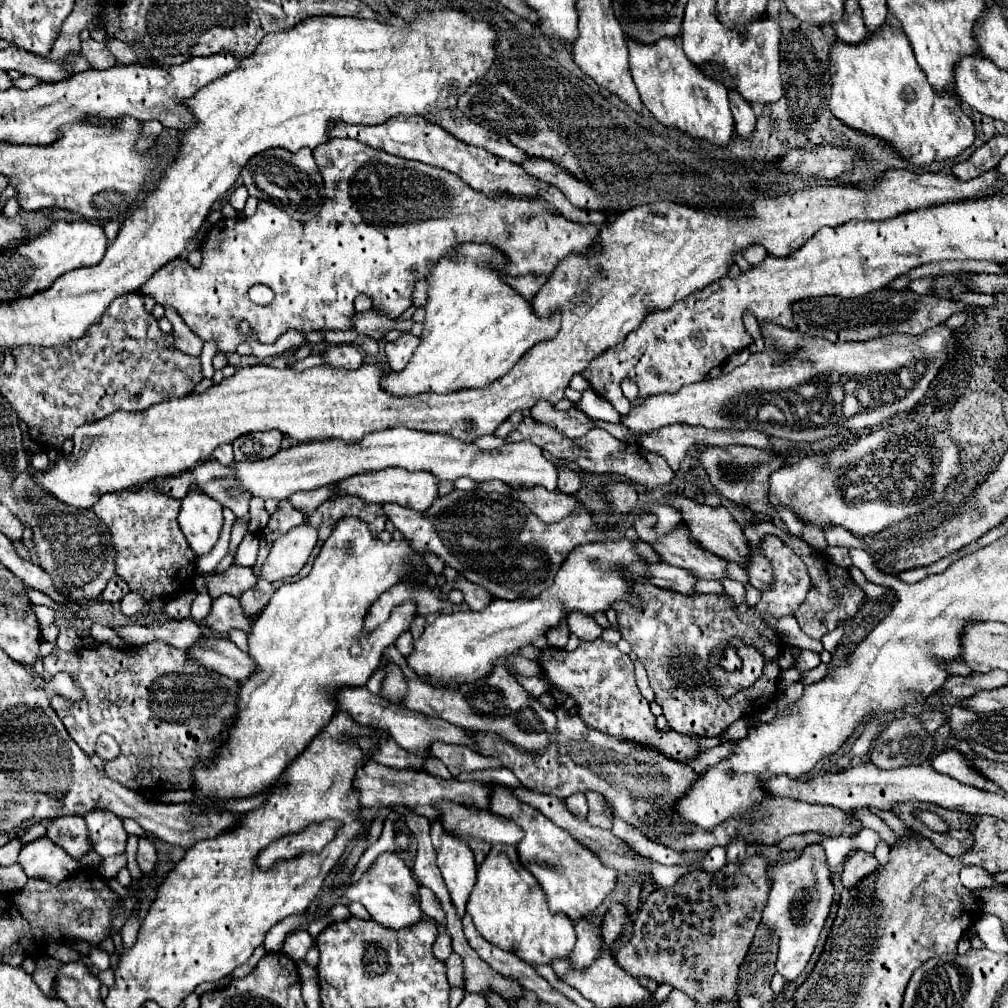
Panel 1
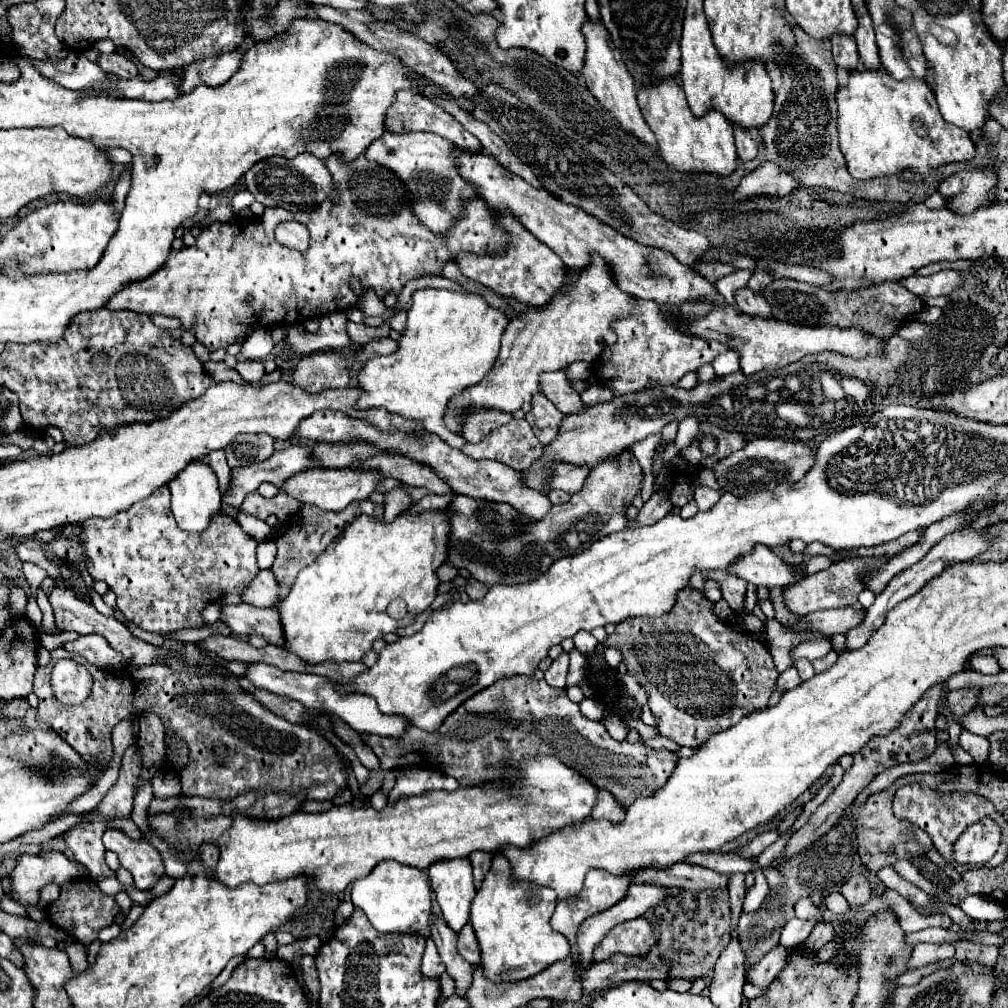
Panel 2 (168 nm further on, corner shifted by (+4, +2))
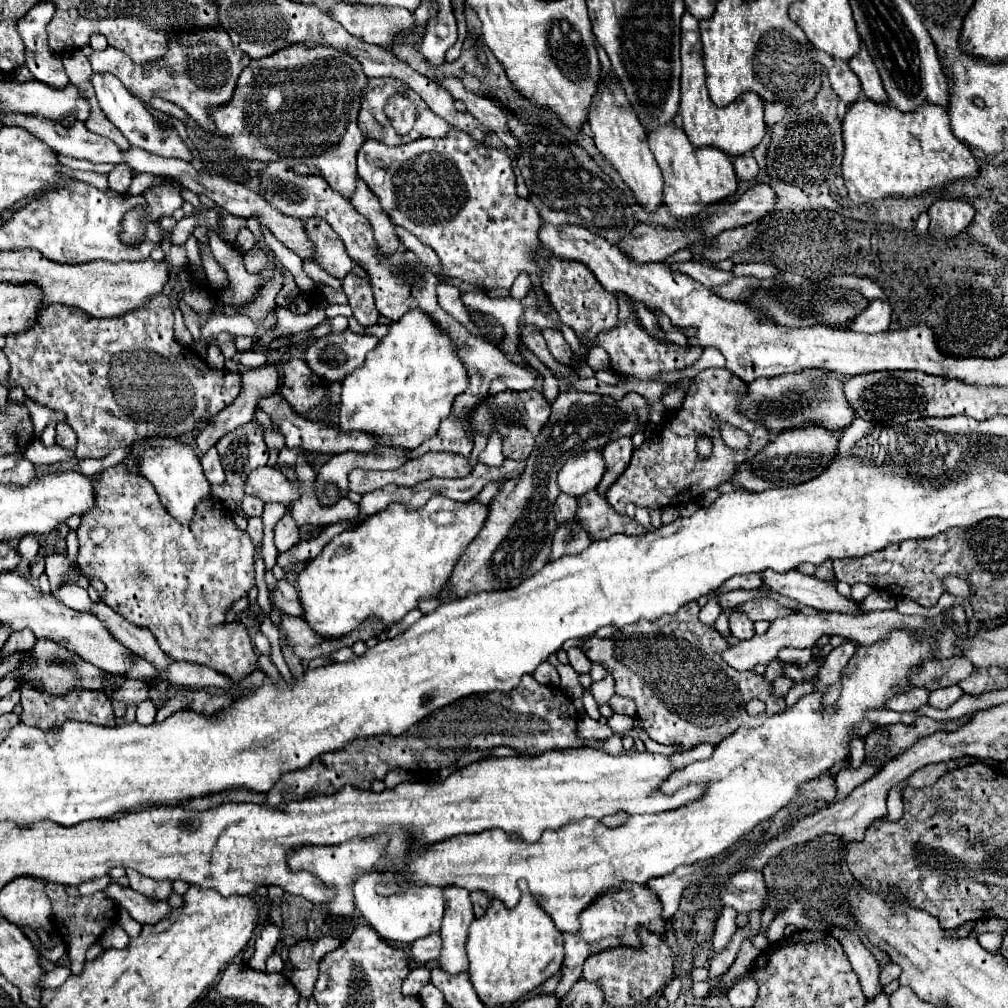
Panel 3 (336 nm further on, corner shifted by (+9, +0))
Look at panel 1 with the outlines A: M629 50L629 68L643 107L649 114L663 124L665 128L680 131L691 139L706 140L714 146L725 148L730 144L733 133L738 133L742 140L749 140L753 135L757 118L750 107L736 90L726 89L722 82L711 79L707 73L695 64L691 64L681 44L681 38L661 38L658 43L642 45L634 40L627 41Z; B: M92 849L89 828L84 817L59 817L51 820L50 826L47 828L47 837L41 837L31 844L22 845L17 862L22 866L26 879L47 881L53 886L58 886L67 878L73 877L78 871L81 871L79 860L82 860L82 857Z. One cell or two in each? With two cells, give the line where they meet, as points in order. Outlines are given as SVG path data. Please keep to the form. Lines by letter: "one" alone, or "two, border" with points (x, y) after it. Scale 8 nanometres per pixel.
A: two, border (729, 89), (727, 96), (735, 132)
B: two, border (47, 836), (62, 848), (78, 861)

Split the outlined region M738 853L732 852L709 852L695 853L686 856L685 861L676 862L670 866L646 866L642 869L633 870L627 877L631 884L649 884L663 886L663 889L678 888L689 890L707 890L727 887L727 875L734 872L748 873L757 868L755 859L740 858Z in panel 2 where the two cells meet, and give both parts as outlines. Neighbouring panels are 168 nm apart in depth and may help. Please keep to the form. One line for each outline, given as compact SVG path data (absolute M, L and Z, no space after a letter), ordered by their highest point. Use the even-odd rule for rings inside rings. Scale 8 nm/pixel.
M709 852L695 853L686 856L685 861L692 865L700 865L705 868L711 868L715 872L729 875L734 872L748 873L757 868L755 859L740 858L738 853L732 852Z
M686 861L676 862L670 866L646 866L633 870L627 877L631 884L658 885L663 886L663 889L701 891L727 887L726 874L700 865L692 865Z

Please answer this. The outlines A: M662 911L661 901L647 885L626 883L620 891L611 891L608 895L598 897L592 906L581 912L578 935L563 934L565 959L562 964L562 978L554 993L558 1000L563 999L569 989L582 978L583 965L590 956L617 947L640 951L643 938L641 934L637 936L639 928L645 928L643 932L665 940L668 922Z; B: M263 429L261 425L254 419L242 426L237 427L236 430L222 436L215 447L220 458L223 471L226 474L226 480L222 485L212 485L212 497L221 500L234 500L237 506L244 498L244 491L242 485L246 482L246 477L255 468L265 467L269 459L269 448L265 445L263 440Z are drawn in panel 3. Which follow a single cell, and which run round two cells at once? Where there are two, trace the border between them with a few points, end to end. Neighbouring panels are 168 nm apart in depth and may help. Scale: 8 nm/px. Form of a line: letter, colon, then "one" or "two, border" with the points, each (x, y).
A: one
B: one

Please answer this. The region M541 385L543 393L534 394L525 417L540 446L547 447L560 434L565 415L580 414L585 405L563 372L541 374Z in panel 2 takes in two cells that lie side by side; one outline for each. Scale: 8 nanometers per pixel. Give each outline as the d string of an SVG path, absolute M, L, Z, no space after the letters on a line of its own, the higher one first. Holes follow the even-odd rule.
M563 372L541 374L543 393L562 414L580 414L585 409L584 402L580 400L579 392L571 386L571 381Z
M544 393L534 394L526 410L526 420L537 435L540 446L547 447L560 434L561 422L565 418Z

